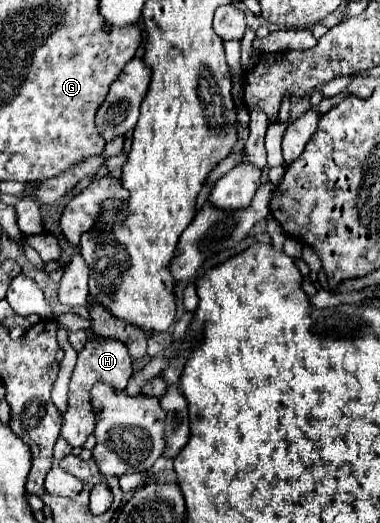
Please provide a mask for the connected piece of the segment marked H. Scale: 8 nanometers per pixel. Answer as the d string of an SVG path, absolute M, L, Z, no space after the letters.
M66 313L58 317L58 323L66 325L71 331L85 330L87 333L86 345L82 351L78 351L78 361L70 379L70 393L68 393L68 409L64 413L64 425L62 425L62 437L72 445L72 447L82 447L88 435L94 433L96 427L96 411L90 401L90 391L96 383L106 383L114 387L114 391L124 391L130 375L132 375L132 359L128 355L128 349L122 341L118 339L106 339L98 337L92 328L91 322L80 315Z

